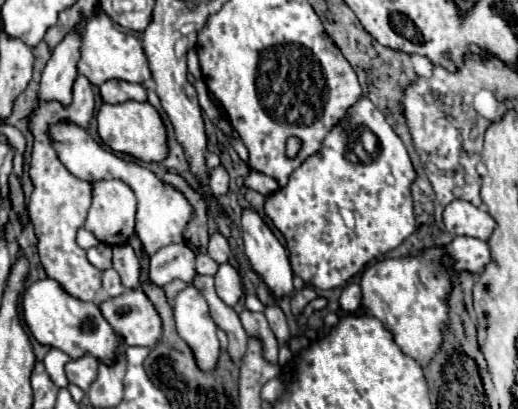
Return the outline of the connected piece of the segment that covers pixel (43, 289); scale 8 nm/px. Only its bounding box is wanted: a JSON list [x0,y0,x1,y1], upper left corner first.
[23,278,119,366]

